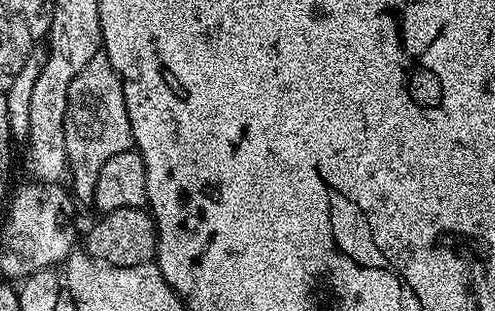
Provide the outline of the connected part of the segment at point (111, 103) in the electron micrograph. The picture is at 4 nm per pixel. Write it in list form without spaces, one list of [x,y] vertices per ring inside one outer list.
[[[101,50],[89,61],[89,66],[85,66],[85,70],[73,78],[73,86],[69,86],[65,110],[65,150],[74,199],[94,201],[97,174],[101,174],[101,166],[105,166],[113,154],[128,151],[132,144],[123,80],[117,70],[113,70],[106,52]]]

